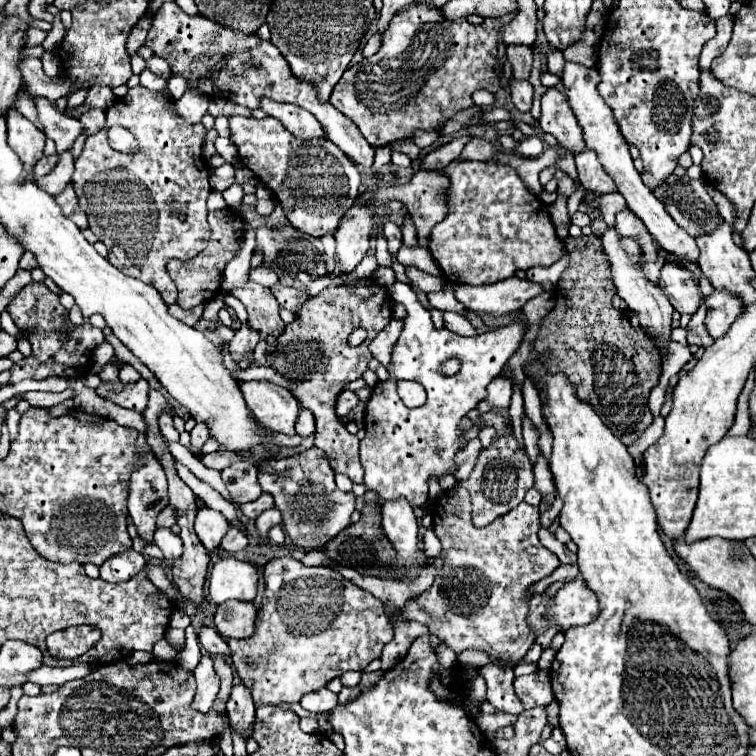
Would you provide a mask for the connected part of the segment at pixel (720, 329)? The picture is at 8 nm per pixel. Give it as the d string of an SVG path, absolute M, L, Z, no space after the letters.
M713 290L707 296L707 318L705 326L713 338L723 336L731 322L741 314L743 300L737 294L731 294L731 290Z

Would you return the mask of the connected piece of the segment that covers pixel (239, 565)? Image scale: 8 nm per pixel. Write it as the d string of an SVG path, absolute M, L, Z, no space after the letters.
M219 560L209 576L209 598L215 604L227 600L251 602L257 592L257 570L251 562Z

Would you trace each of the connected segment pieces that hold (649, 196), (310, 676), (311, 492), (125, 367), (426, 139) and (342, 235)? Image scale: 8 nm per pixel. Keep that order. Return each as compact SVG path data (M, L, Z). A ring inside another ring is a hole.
M565 60L563 66L563 74L561 74L563 86L565 86L565 94L569 98L569 106L579 122L579 126L583 128L583 140L585 146L591 148L593 152L597 152L597 158L603 166L603 170L613 178L613 182L619 188L619 194L625 196L629 208L635 212L635 216L639 216L639 220L647 226L649 234L655 238L655 242L659 242L659 246L663 246L667 252L687 258L689 262L697 262L699 260L699 248L695 244L695 238L691 238L691 234L687 234L665 210L665 206L655 198L655 194L651 190L647 190L647 186L643 184L641 174L635 170L633 166L633 158L629 154L629 146L627 140L621 136L619 126L615 122L613 110L605 104L605 100L601 98L601 94L597 92L597 84L599 84L599 74L595 68L587 68L583 64L577 62L569 62Z
M289 556L273 558L265 564L265 594L257 614L255 634L251 638L227 640L233 666L239 678L251 688L255 706L295 704L305 694L325 688L327 682L339 678L347 670L363 670L371 660L381 656L381 650L393 638L393 626L383 612L383 602L371 592L347 582L329 566L303 566Z
M309 448L291 458L275 458L267 462L273 472L259 470L259 484L263 492L275 498L275 508L283 514L283 530L293 546L303 550L319 550L333 536L351 524L355 510L355 494L341 492L335 486L333 470L319 448Z
M123 364L119 369L119 379L124 383L137 382L141 375L128 364Z
M415 130L415 134L411 134L411 142L417 144L419 148L431 146L437 138L439 138L439 134L433 130Z
M373 206L351 208L343 216L343 220L335 232L337 258L339 258L339 268L343 274L355 270L355 266L367 254L373 226L375 226Z

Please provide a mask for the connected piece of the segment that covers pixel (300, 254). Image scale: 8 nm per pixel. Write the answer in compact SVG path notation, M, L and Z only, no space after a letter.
M283 224L279 228L269 228L269 226L257 226L255 228L255 240L257 248L263 254L263 264L271 266L279 274L279 278L287 276L293 272L307 272L307 274L327 274L325 262L323 262L323 246L319 238L311 238L309 234L303 234L301 230L295 230L291 224Z

